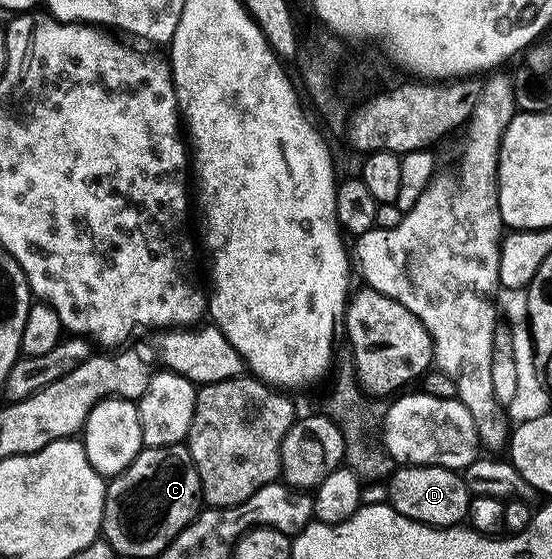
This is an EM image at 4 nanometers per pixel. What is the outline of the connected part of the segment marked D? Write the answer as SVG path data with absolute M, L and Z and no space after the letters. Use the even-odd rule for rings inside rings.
M401 464L387 478L387 502L403 516L428 526L456 526L469 516L471 493L458 471L442 466L411 466Z

